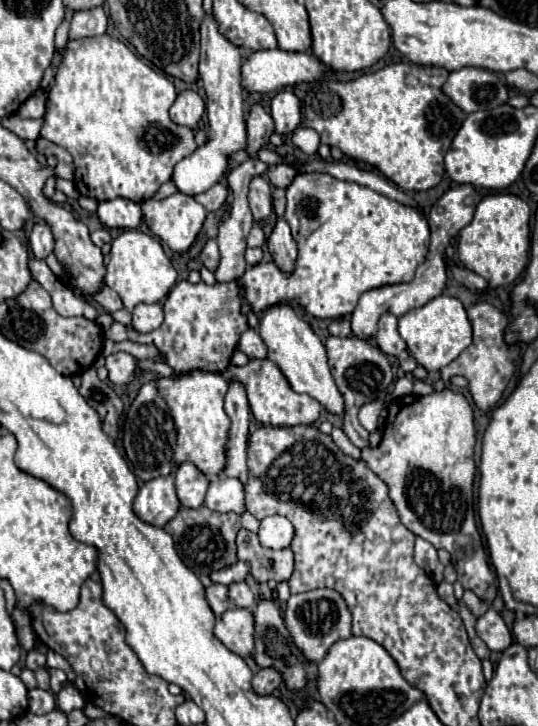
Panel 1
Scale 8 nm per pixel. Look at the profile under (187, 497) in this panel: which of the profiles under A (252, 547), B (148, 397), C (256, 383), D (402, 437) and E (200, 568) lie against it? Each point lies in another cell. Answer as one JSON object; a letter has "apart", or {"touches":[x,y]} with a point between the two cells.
{"A":"apart","B":{"touches":[194,465]},"C":"apart","D":"apart","E":{"touches":[192,508]}}

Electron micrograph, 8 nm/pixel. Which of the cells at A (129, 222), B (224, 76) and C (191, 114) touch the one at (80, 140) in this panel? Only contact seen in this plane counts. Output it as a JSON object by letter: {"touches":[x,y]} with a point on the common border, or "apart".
{"A":{"touches":[121,196]},"B":{"touches":[181,160]},"C":{"touches":[173,121]}}

